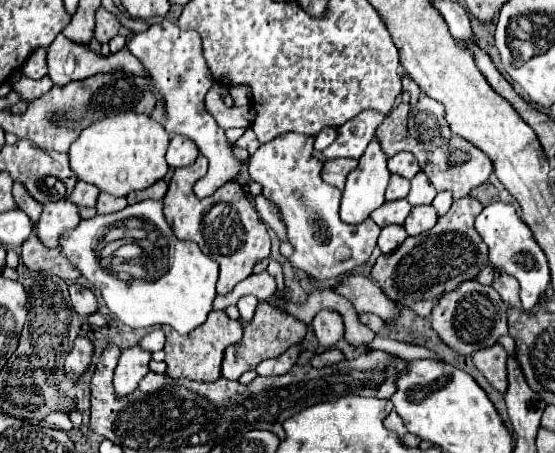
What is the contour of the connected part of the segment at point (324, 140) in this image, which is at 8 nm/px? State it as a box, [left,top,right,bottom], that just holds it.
[314,127,337,151]

